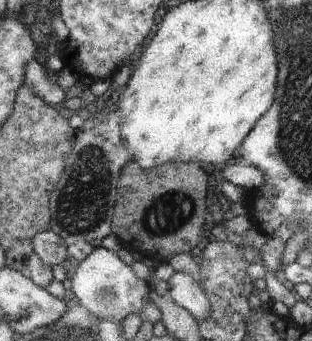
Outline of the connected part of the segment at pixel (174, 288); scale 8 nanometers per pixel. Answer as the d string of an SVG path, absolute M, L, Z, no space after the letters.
M177 272L168 285L169 295L185 307L196 320L207 321L212 318L211 299L205 288L192 275Z

